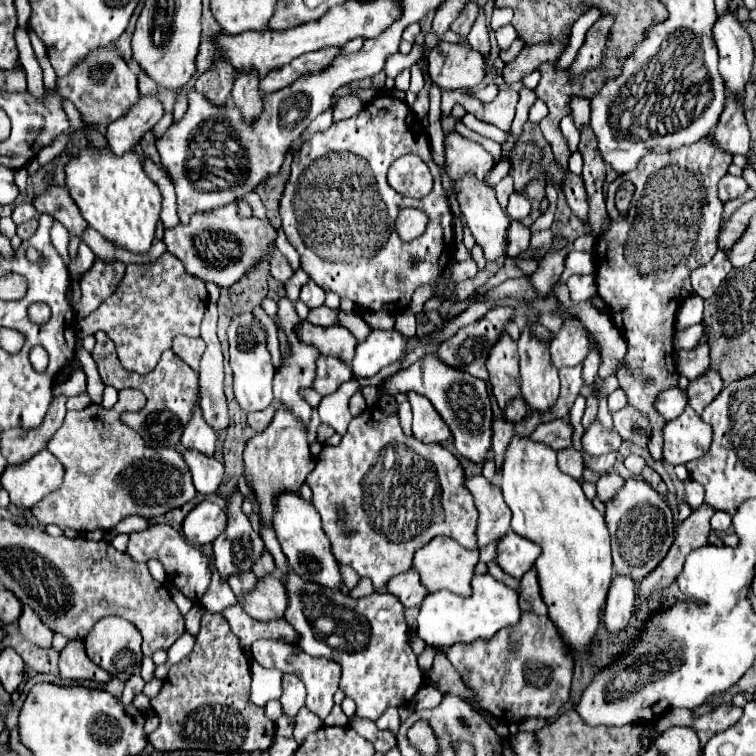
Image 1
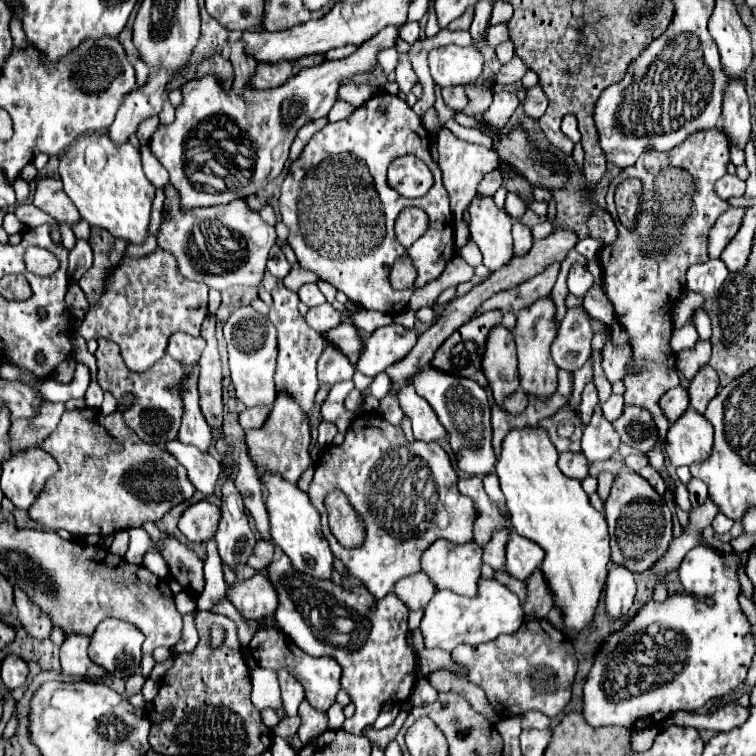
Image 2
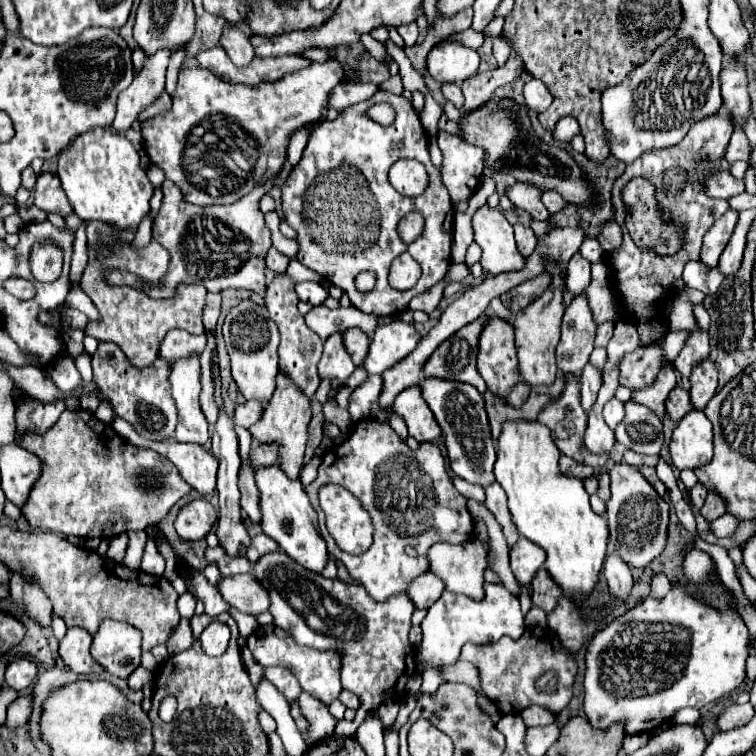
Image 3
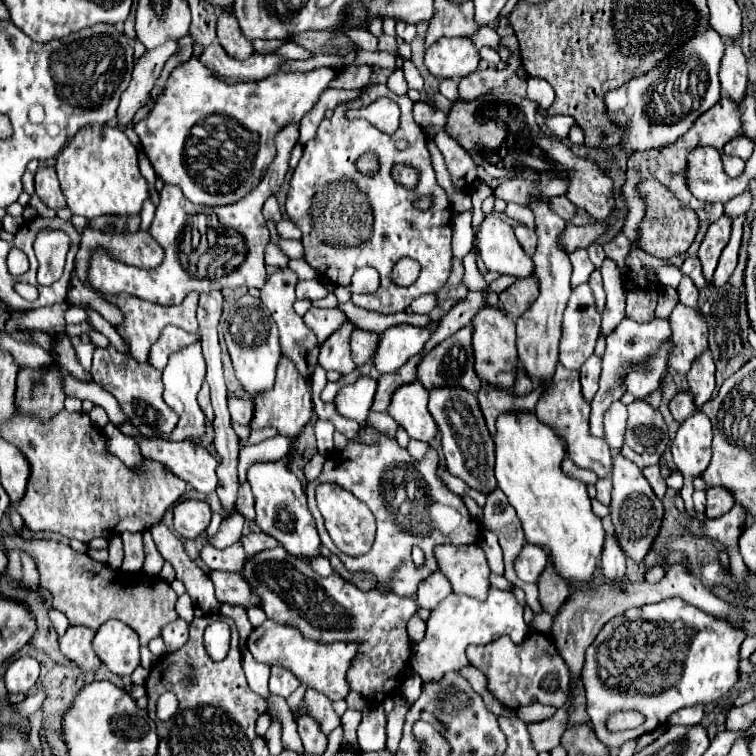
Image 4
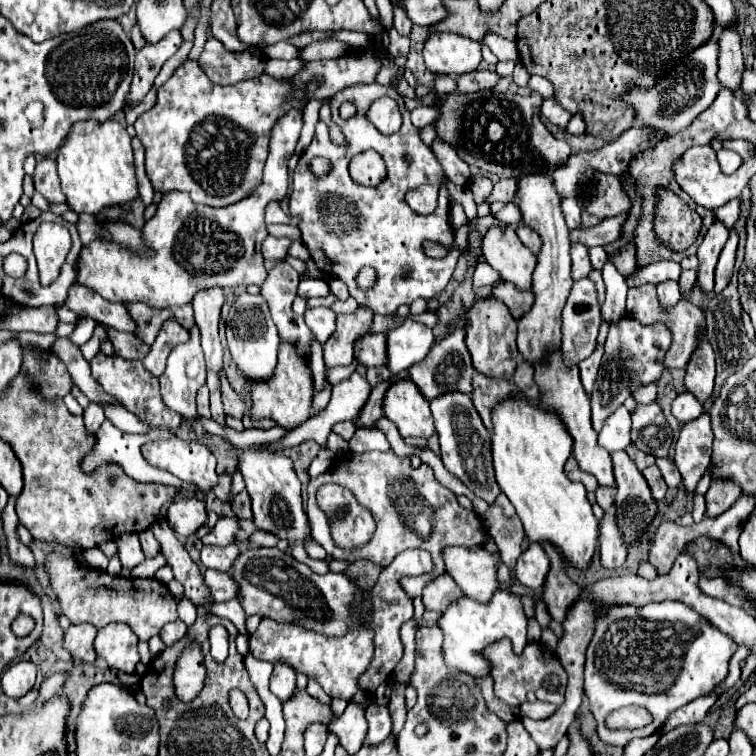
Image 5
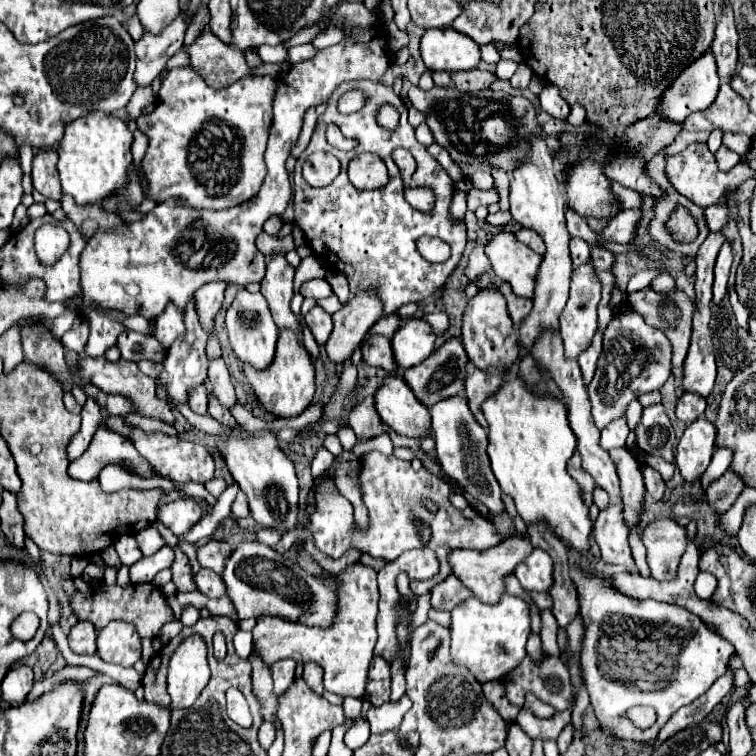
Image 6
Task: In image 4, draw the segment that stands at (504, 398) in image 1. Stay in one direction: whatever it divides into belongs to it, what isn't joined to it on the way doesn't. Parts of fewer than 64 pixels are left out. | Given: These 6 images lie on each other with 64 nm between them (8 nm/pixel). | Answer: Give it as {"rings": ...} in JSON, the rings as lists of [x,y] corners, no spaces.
{"rings":[[[484,306],[476,318],[472,320],[474,326],[474,336],[472,336],[472,344],[474,344],[474,368],[476,374],[482,382],[488,382],[490,386],[502,386],[502,388],[512,388],[514,380],[516,380],[516,372],[518,372],[518,354],[516,348],[516,332],[514,332],[514,322],[504,314],[504,310],[500,308],[492,308],[492,306]]]}

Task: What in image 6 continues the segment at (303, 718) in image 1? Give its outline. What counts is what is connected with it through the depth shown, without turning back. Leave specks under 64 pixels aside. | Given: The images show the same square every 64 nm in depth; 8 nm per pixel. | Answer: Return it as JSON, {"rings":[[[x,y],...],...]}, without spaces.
{"rings":[[[306,664],[304,666],[304,680],[306,680],[306,684],[310,686],[312,692],[316,692],[318,696],[324,694],[324,688],[322,688],[322,670],[316,664]]]}

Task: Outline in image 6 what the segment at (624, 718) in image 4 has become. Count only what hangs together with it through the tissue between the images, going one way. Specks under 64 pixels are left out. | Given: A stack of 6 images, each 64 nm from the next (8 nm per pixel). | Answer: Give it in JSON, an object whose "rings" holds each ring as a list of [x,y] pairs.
{"rings":[[[636,706],[629,709],[627,716],[635,726],[642,729],[652,726],[657,718],[654,709],[643,706]]]}

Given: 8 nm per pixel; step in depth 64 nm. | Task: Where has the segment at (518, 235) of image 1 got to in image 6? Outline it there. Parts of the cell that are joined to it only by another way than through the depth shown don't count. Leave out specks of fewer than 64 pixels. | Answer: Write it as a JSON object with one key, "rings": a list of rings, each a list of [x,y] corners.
{"rings":[[[520,228],[520,230],[516,232],[516,238],[518,238],[520,242],[524,242],[528,248],[532,248],[536,254],[544,254],[544,250],[546,250],[546,246],[544,246],[542,238],[540,238],[540,236],[538,236],[534,230]]]}

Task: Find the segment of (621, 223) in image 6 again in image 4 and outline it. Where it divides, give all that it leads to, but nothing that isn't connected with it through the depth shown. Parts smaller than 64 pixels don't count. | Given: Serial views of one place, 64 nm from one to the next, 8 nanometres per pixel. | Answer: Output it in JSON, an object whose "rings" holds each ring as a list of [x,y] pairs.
{"rings":[[[568,224],[564,228],[564,234],[560,234],[560,242],[564,242],[564,250],[568,250],[568,254],[576,248],[586,248],[588,244],[592,244],[600,234],[602,234],[604,226],[602,224],[588,224],[588,226],[572,226]]]}

